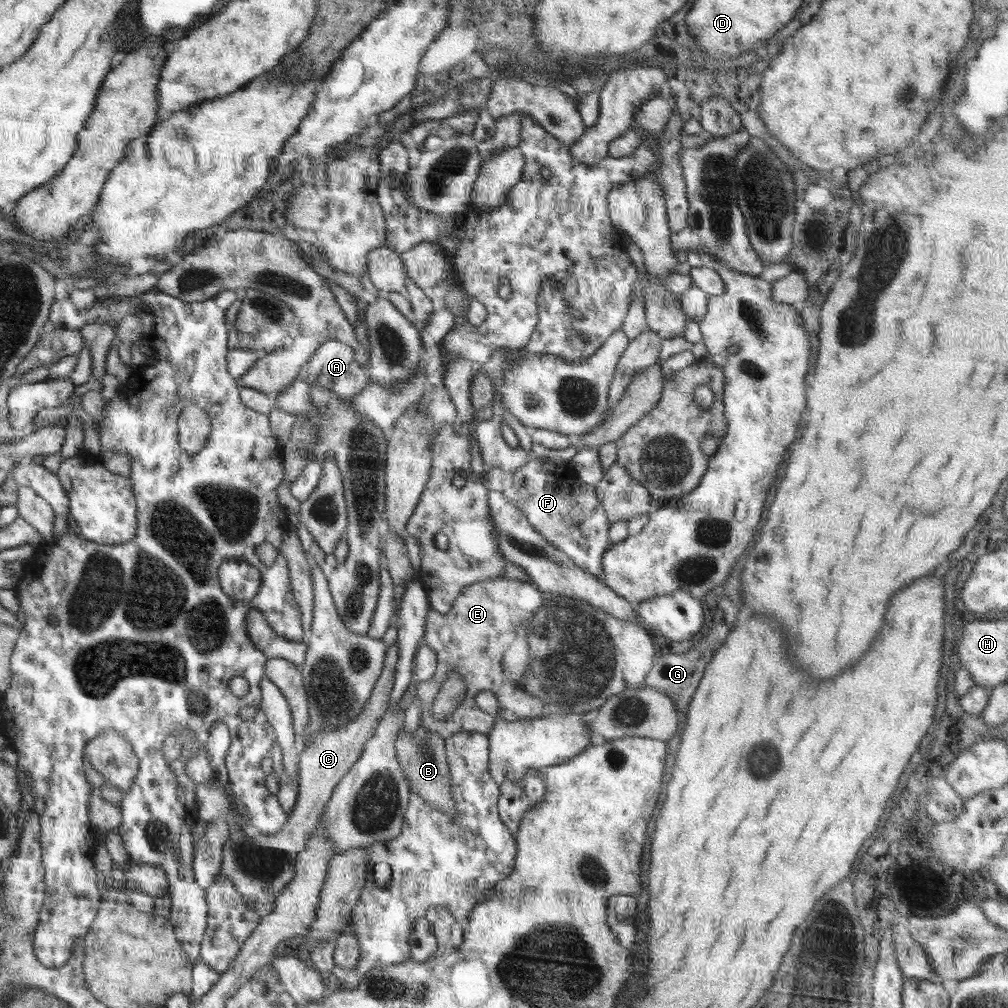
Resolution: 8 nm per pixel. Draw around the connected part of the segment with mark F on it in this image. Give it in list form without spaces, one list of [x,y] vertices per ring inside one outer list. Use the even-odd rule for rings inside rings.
[[[532,457],[520,469],[514,472],[503,471],[502,468],[485,468],[484,475],[480,477],[482,484],[488,491],[494,490],[504,494],[505,502],[513,502],[516,508],[520,509],[528,519],[528,522],[555,547],[563,550],[578,568],[595,577],[602,574],[602,555],[608,548],[609,542],[607,532],[609,522],[607,514],[597,500],[595,486],[582,482],[574,473],[570,463],[560,463],[559,465],[552,460],[542,460]]]

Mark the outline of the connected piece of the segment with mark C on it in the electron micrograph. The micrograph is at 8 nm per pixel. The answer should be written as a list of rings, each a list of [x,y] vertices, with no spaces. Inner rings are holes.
[[[396,639],[387,647],[381,675],[356,720],[335,728],[332,732],[319,732],[306,738],[305,748],[299,756],[299,793],[285,825],[276,834],[259,833],[254,837],[248,837],[242,829],[230,828],[229,837],[222,846],[220,873],[233,882],[235,889],[243,896],[243,902],[258,915],[264,917],[272,912],[275,898],[294,878],[298,853],[306,848],[336,785],[361,757],[366,742],[374,736],[379,722],[389,708],[388,699],[393,689],[399,657],[398,643],[399,640]]]

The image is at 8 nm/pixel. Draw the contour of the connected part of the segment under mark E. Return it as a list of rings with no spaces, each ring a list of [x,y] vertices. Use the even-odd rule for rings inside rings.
[[[505,576],[475,582],[465,587],[446,614],[430,608],[422,640],[423,644],[429,644],[435,650],[438,670],[432,678],[420,681],[416,688],[416,697],[422,710],[420,725],[429,733],[439,734],[443,739],[458,733],[480,733],[487,736],[498,719],[514,722],[518,719],[544,718],[550,714],[586,715],[624,689],[642,686],[658,654],[649,630],[638,622],[614,618],[584,600],[563,595],[550,596],[529,581]],[[452,670],[460,673],[466,685],[464,700],[455,708],[450,718],[437,721],[432,718],[432,705],[447,679],[447,673]],[[484,690],[493,692],[498,700],[496,717],[483,712],[474,701],[478,692]]]

